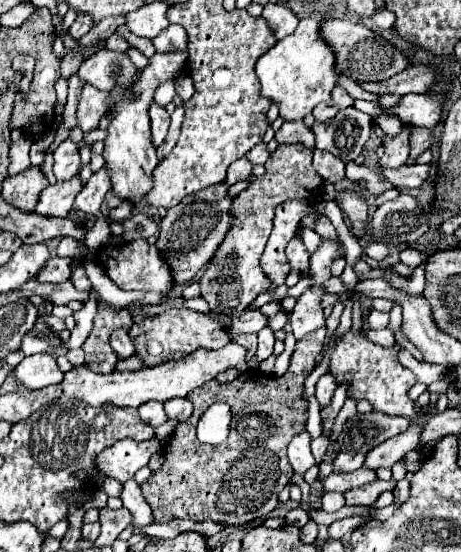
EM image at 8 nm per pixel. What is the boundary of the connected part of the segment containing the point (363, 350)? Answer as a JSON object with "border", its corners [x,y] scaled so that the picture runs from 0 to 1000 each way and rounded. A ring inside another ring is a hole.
{"border":[[[757,600],[735,614],[727,625],[727,636],[718,643],[718,676],[731,683],[731,690],[761,690],[761,701],[753,716],[770,723],[796,723],[813,745],[848,752],[848,755],[879,755],[896,763],[905,755],[900,748],[900,726],[883,719],[883,708],[905,694],[900,679],[879,668],[861,650],[861,629],[835,632],[826,625],[805,621],[787,603]]]}

